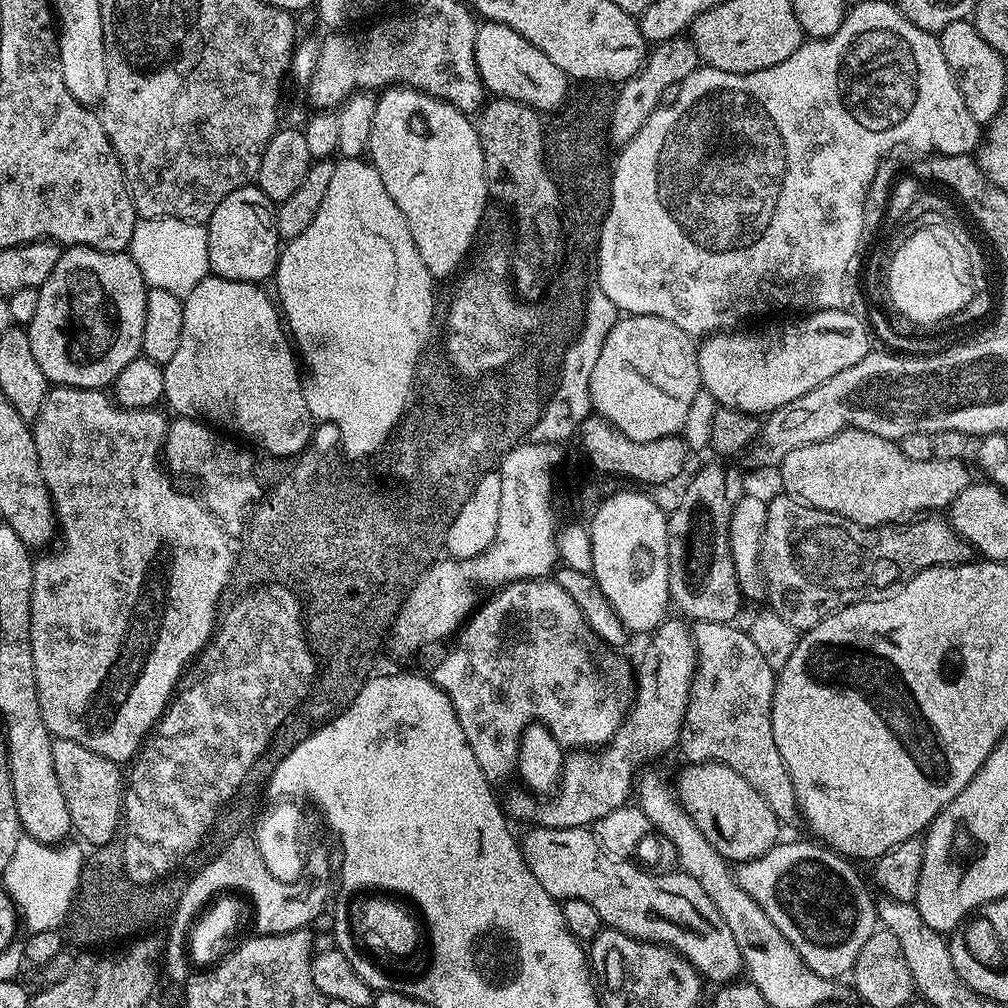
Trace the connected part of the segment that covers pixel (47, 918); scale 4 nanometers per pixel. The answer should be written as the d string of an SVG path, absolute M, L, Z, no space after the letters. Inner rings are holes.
M21 835L18 846L14 849L14 858L10 858L10 866L6 866L2 873L5 885L16 884L17 897L32 896L31 931L59 929L72 911L72 901L76 899L76 891L80 885L80 871L83 870L86 859L85 853L80 853L81 845L72 843L65 842L59 846L43 844Z

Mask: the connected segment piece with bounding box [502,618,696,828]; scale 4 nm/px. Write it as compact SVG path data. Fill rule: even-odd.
M665 618L647 637L648 645L640 656L640 665L634 668L634 707L625 715L614 738L595 754L576 750L565 755L558 791L547 802L541 802L533 793L516 786L502 800L505 813L513 821L532 820L528 822L541 828L588 828L596 824L598 818L606 818L610 810L618 810L629 803L628 795L633 795L638 780L636 768L643 769L648 766L643 764L679 745L686 706L692 697L696 647L689 621L672 619Z

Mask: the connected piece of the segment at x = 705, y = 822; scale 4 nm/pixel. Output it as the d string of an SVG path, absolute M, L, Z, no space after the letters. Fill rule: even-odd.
M688 764L681 770L680 777L675 777L674 791L680 797L680 804L686 810L686 814L690 814L694 826L698 826L702 834L706 834L710 846L714 846L714 850L718 850L718 854L722 854L729 862L743 862L758 858L771 850L781 839L780 819L774 814L774 810L770 810L770 806L766 806L766 798L762 798L762 794L758 794L758 790L754 790L754 786L750 786L750 782L742 778L742 774L734 774L730 766Z

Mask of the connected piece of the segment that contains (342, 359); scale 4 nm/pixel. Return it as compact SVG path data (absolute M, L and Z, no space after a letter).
M367 159L336 160L334 174L330 177L330 186L326 190L326 198L322 198L322 206L318 206L314 222L310 222L310 226L306 226L302 234L298 234L283 245L280 260L276 264L275 284L279 311L294 341L295 351L302 357L302 368L306 373L304 397L313 421L325 420L326 423L336 427L335 435L345 457L367 458L373 452L379 452L396 431L396 425L400 423L404 409L408 407L414 392L416 366L420 362L420 353L424 351L434 328L434 308L432 312L434 277L426 270L426 262L422 262L422 254L418 254L414 238L410 238L410 226L406 226L406 218L402 218L402 210L398 210L398 206L394 206L394 198L386 194L386 186L382 186L382 174L378 174L378 170Z

